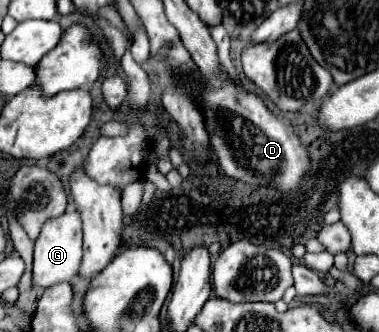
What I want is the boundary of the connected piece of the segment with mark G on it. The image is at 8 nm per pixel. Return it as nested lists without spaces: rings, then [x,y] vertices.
[[[66,211],[58,219],[48,219],[42,227],[40,237],[34,243],[34,267],[32,267],[32,285],[40,289],[48,289],[56,283],[70,281],[80,267],[82,259],[82,223],[78,211]]]

